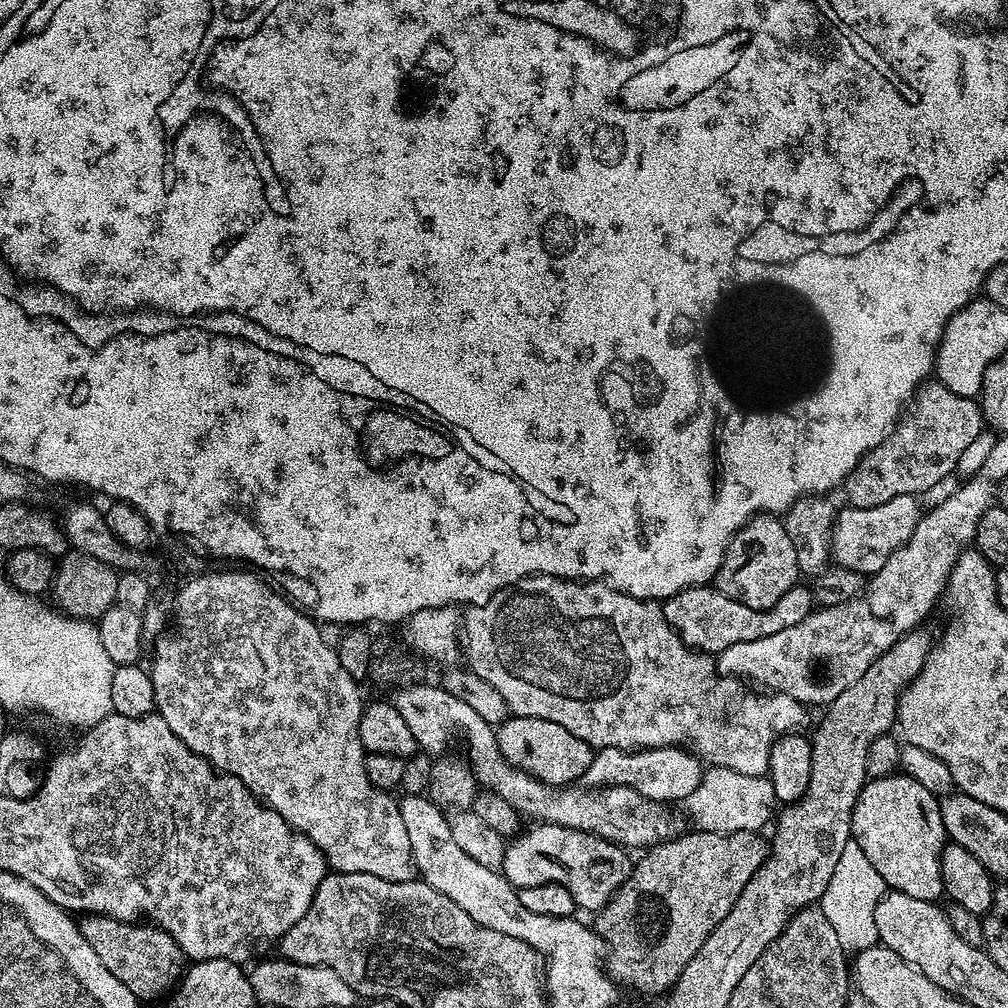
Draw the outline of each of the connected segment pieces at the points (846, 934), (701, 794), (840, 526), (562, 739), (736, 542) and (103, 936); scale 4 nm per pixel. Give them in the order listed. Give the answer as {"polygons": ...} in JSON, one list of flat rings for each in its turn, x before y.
{"polygons":[[[849,842,846,850,842,850,842,858,838,858,830,886,826,886,818,901,818,907,826,914,826,922,834,926,834,934,838,934,838,942,842,942,845,953,855,954,877,947,878,926,874,926,874,910,885,894,886,885,882,874,870,866,870,858,862,854,856,843]],[[713,767,701,775,698,786,688,793,687,804,696,823,693,825,702,832,760,832,773,823,778,808,774,786,767,775,751,776]],[[899,496,890,498,890,502,882,502,882,506,841,507,832,525,831,559,841,568,861,574,882,570,882,566,886,566,886,558,890,558,898,546,905,544,910,534,914,534,914,526,922,515,920,502,914,496]],[[509,715,496,728,496,741,506,762,544,784,557,786,572,786,583,781,594,755,594,749,585,740,578,738,578,734,570,734,566,726,533,716]],[[761,514,753,516,732,535,722,566,716,572,714,587,751,608,769,608,786,590,797,587,796,579,801,576,798,550,790,542,783,519,776,514]],[[88,914,79,921,79,925,82,938,86,938,86,942,94,946,94,954,102,958,102,966,106,966,106,970,110,970,110,974,114,974,114,978,118,978,118,982,122,982,126,990,130,990,130,994,136,996,137,1001,156,999,159,1001,161,997,177,987,178,981,186,971,186,957,178,942,174,942,169,932,162,931,151,922,125,922,115,920,113,916]]]}

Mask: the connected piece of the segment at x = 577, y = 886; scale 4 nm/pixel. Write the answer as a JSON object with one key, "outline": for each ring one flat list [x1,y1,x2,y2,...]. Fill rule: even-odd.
{"outline":[[537,823,528,827,511,837,504,850,502,871,513,888,519,890,526,886,561,884,570,890,577,909,585,908,591,914,596,914,608,905,617,888,626,882,630,859,629,853,621,845,557,824]]}

